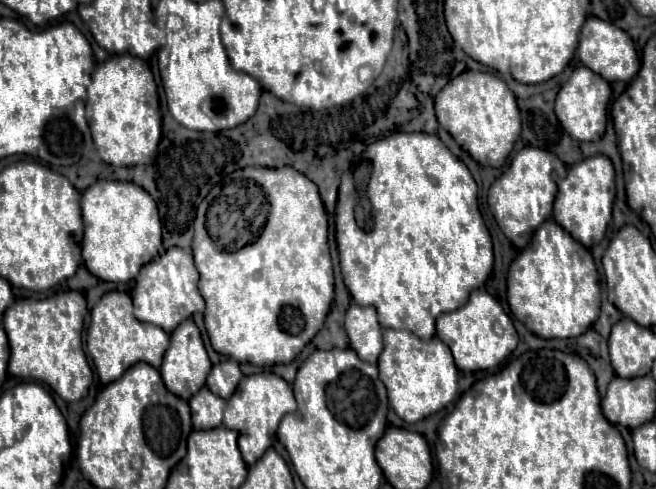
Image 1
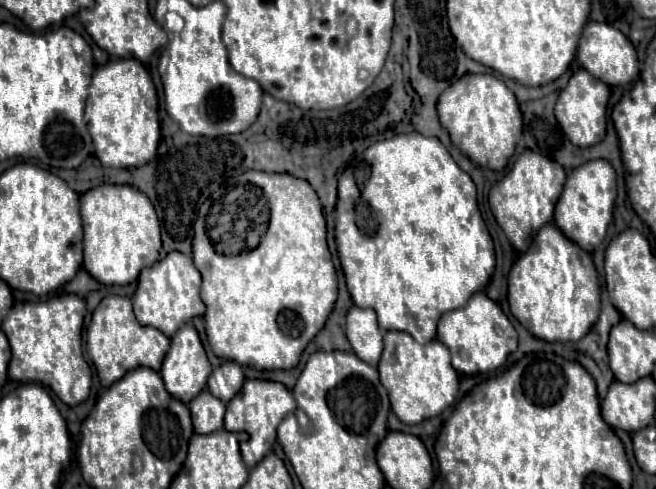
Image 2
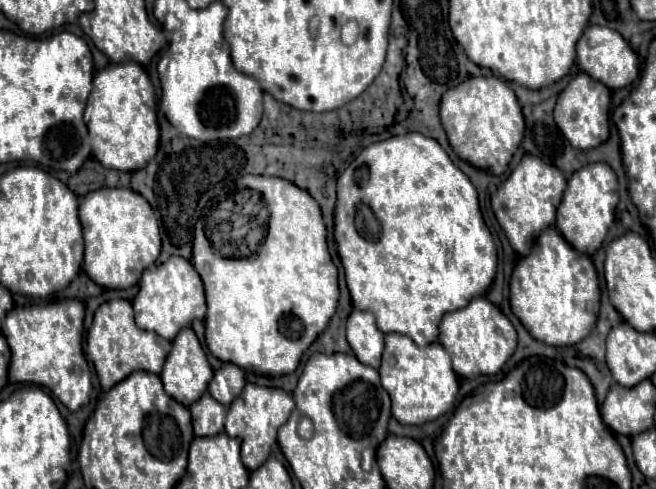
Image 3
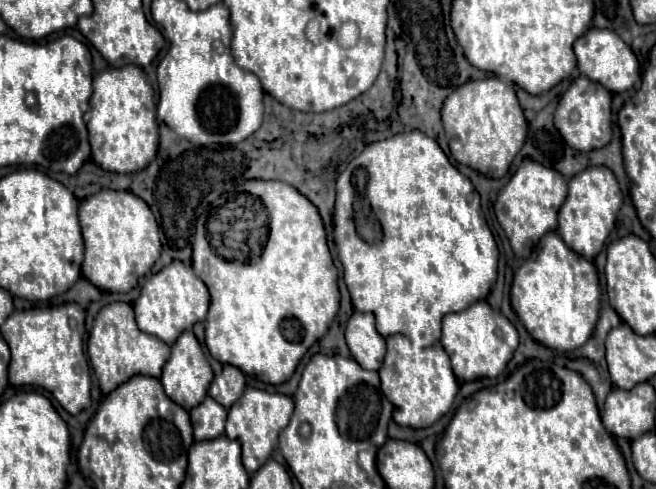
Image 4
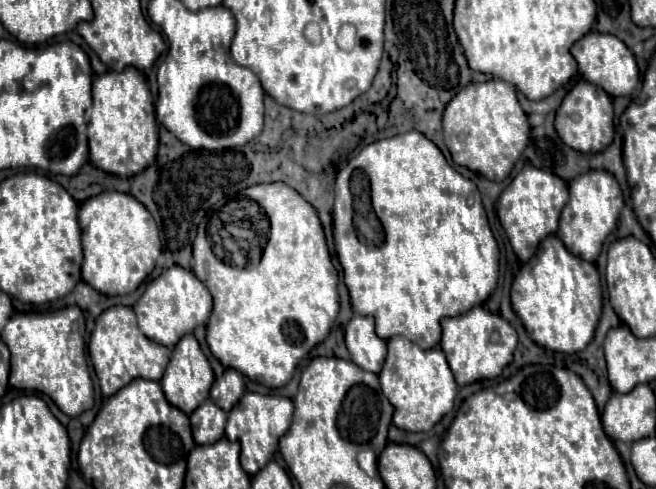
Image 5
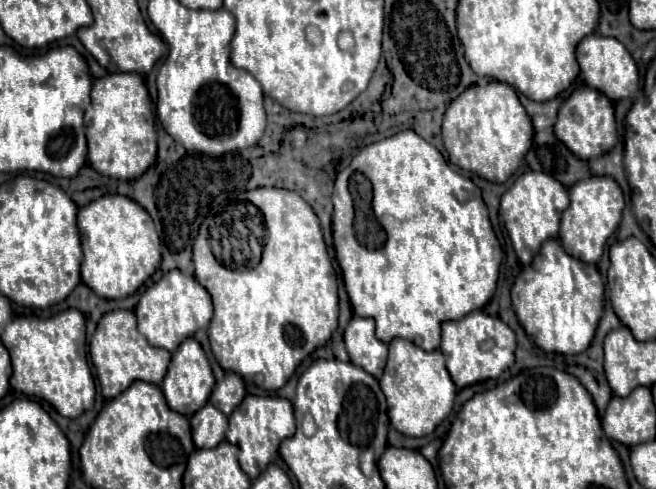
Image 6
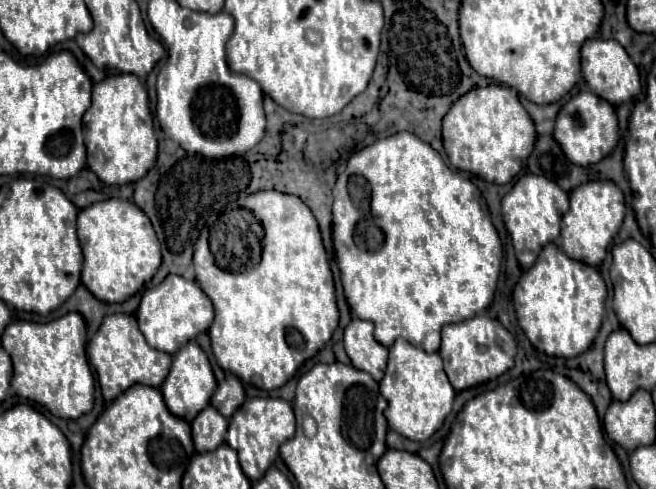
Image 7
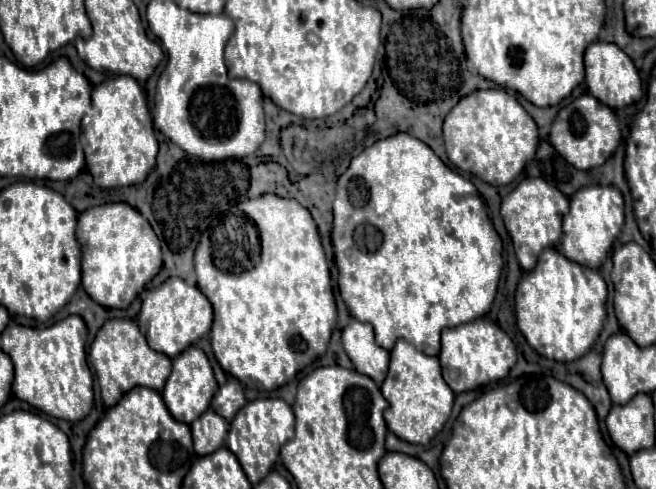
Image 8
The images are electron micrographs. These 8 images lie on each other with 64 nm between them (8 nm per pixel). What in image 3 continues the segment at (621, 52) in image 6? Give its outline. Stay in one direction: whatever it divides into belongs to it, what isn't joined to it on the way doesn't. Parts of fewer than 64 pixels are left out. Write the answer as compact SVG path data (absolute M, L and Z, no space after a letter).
M588 26L576 44L576 54L580 70L594 80L600 80L610 90L626 88L638 80L638 58L630 44L616 30L610 30L606 26Z

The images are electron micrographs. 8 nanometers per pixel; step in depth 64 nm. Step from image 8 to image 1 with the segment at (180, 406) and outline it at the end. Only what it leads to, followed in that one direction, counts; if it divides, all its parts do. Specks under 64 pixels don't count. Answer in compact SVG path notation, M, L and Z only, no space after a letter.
M184 320L184 324L180 324L172 334L170 334L170 348L166 350L164 354L164 362L162 362L162 368L160 368L160 374L162 374L162 380L166 384L166 388L180 396L182 400L190 400L200 388L204 388L206 384L206 376L212 368L212 362L206 354L206 348L204 348L204 342L200 338L200 330L198 326L194 324L194 320Z

